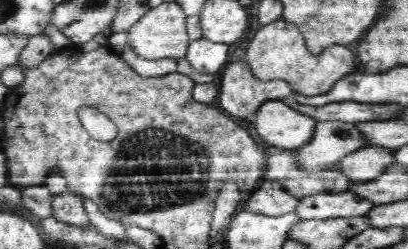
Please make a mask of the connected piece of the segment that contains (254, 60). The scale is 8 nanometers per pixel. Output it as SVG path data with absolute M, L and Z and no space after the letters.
M285 20L273 22L257 30L253 40L250 40L248 44L244 59L257 78L261 78L262 81L275 80L275 78L287 81L294 93L303 96L324 94L340 78L355 72L355 52L353 50L336 44L326 46L321 54L311 54L297 26Z

